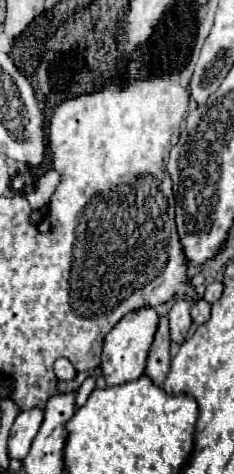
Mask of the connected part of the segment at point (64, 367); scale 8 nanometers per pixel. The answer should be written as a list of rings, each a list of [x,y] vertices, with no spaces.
[[[56,359],[56,363],[54,363],[54,373],[56,373],[56,377],[62,379],[62,381],[70,381],[70,379],[76,377],[76,369],[72,367],[72,363],[70,363],[68,359]]]

